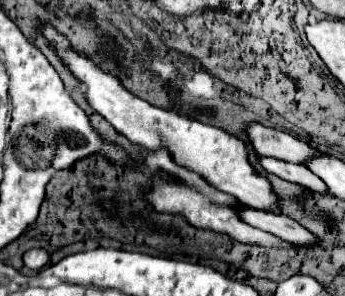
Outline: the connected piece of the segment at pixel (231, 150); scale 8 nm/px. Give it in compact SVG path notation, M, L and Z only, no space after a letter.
M41 27L41 33L47 39L51 39L51 43L57 49L57 55L65 61L65 65L71 69L71 73L87 87L89 105L99 115L103 115L119 133L123 133L131 143L143 145L145 149L167 149L179 167L195 171L211 187L215 187L227 195L233 195L237 201L241 201L249 207L275 211L277 197L273 195L269 181L263 175L255 173L255 169L247 161L247 149L241 139L237 139L237 137L229 135L227 131L217 129L213 125L177 115L171 109L161 109L161 107L155 107L155 105L139 99L129 89L125 89L119 79L111 77L109 73L99 71L87 57L75 53L69 47L69 43L63 43L63 37L57 35L51 27Z

